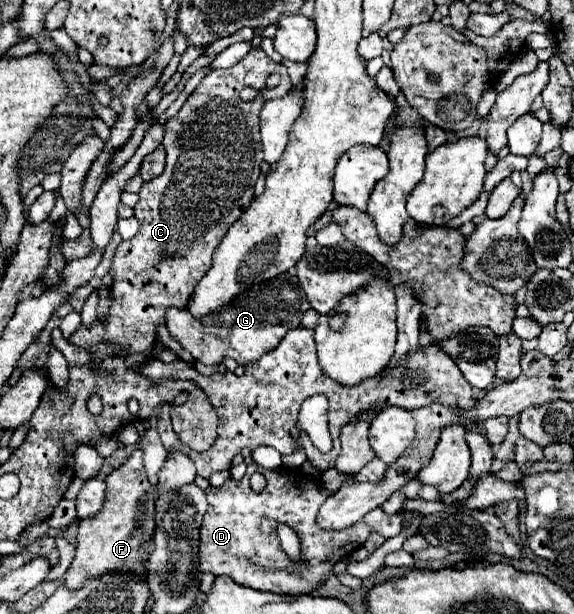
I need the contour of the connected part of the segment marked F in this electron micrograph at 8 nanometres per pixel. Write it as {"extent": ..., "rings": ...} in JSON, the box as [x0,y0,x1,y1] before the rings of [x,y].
{"extent":[63,449,155,589],"rings":[[[135,449],[131,457],[111,471],[105,479],[105,501],[99,513],[85,517],[77,527],[75,559],[69,565],[63,585],[67,589],[81,589],[87,579],[99,579],[105,573],[129,573],[133,577],[147,577],[147,559],[151,553],[151,539],[155,529],[155,487],[147,481],[141,449]]]}

